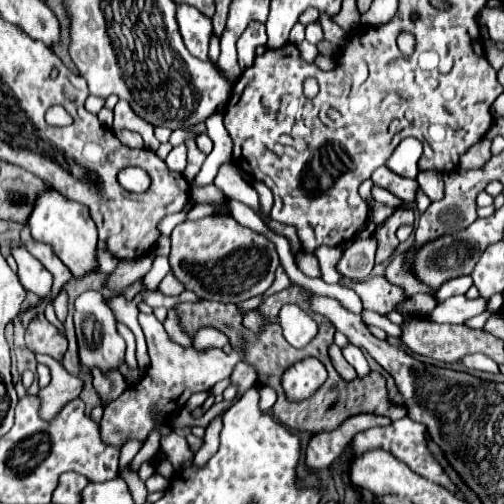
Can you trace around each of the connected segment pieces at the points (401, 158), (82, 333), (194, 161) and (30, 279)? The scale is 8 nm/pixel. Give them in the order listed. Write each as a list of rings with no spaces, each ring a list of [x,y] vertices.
[[[401,141],[397,145],[397,149],[393,151],[393,155],[385,161],[385,167],[401,177],[415,179],[419,173],[417,161],[419,161],[421,153],[423,153],[423,147],[419,141]]]
[[[85,291],[75,299],[75,329],[79,343],[79,357],[83,363],[83,371],[99,367],[101,371],[109,371],[117,367],[125,357],[125,341],[117,333],[117,319],[107,305],[107,299],[99,291]]]
[[[195,137],[187,139],[185,143],[187,143],[187,147],[189,147],[189,163],[187,163],[187,169],[183,171],[183,175],[185,175],[187,181],[193,181],[193,177],[199,173],[199,169],[201,169],[201,165],[203,165],[203,161],[205,161],[207,155],[197,147]]]
[[[11,247],[11,255],[15,257],[19,269],[17,269],[17,275],[19,275],[19,281],[21,285],[35,293],[37,297],[47,297],[51,293],[51,285],[53,285],[53,275],[41,265],[39,259],[35,259],[25,247]]]

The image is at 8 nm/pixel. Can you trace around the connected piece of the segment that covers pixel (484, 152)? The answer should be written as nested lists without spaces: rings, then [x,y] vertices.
[[[481,139],[477,145],[473,145],[463,157],[461,157],[461,167],[463,169],[479,169],[483,167],[489,157],[491,157],[491,141],[489,139]]]

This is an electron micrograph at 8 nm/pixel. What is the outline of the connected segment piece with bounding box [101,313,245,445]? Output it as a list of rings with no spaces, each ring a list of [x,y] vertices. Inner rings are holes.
[[[139,313],[139,325],[147,339],[151,367],[145,371],[145,377],[141,381],[129,385],[121,397],[117,397],[105,407],[101,419],[101,437],[109,445],[123,445],[131,439],[145,441],[153,429],[153,417],[151,417],[153,405],[161,411],[161,415],[173,413],[181,409],[193,393],[209,391],[217,381],[229,377],[235,365],[245,359],[245,349],[241,347],[233,349],[229,355],[223,353],[221,349],[207,349],[205,353],[197,353],[191,347],[183,347],[167,335],[163,323],[157,321],[153,313],[151,315]]]

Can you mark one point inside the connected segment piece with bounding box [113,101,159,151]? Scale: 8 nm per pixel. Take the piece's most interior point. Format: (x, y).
(124, 118)

